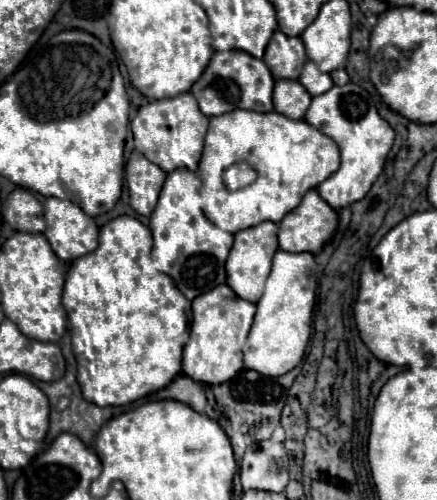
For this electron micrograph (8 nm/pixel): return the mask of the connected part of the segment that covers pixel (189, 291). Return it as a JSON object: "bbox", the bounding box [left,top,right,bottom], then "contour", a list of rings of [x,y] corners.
{"bbox":[149,168,233,300],"contour":[[[181,168],[167,174],[159,202],[149,222],[153,234],[151,260],[159,272],[173,278],[175,286],[187,300],[193,300],[215,286],[225,284],[225,260],[233,246],[233,236],[219,230],[205,218],[199,186],[201,178],[197,178],[197,170],[191,172]]]}

